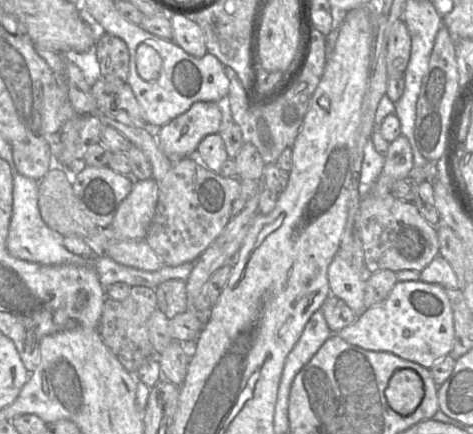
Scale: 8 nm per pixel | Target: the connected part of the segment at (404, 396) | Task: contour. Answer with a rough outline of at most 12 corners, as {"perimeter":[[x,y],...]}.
{"perimeter":[[414,370],[393,373],[384,394],[406,416],[420,405],[424,384]]}

